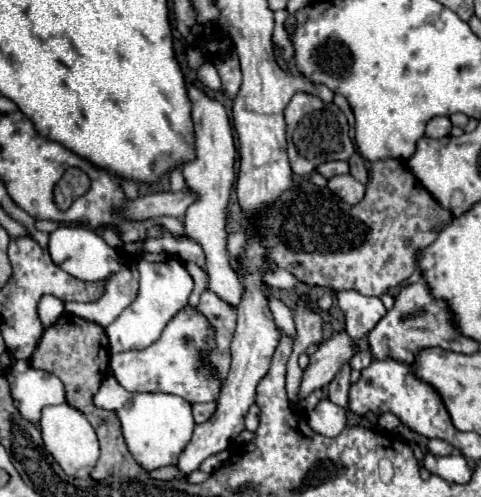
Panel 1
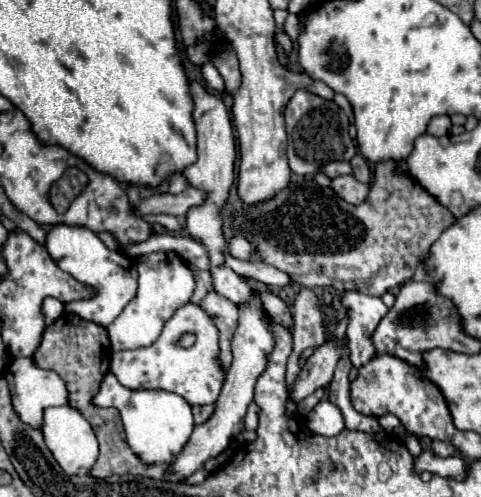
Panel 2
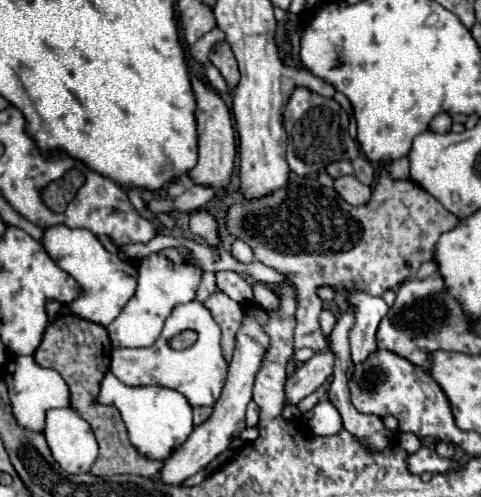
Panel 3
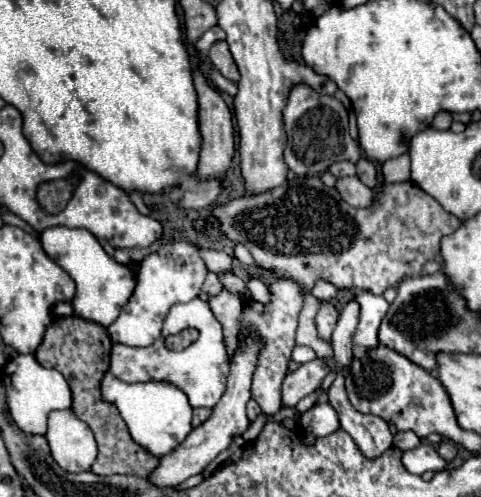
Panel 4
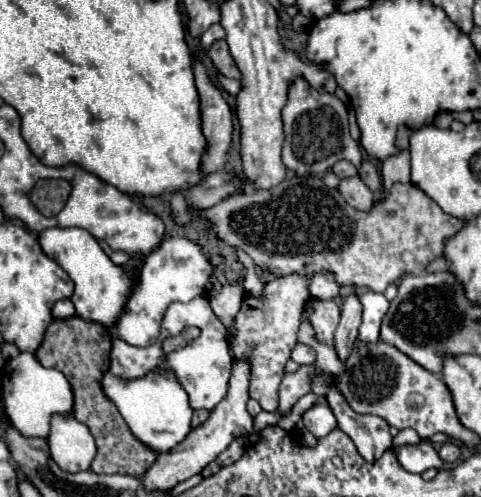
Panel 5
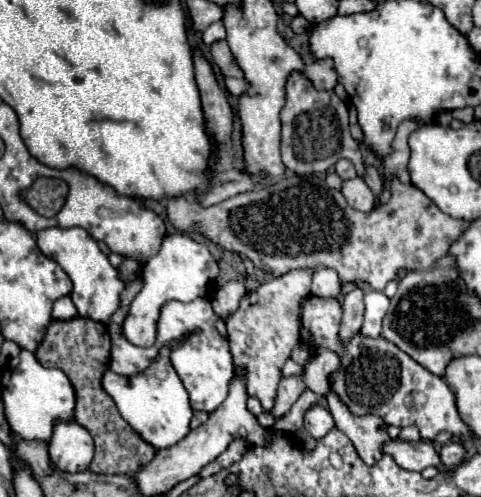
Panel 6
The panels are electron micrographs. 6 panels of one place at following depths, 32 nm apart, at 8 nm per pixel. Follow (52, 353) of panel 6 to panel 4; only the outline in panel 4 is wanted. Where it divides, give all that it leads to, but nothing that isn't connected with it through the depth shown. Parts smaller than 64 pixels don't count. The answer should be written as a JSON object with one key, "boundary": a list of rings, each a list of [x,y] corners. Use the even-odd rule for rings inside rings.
{"boundary":[[[56,316],[46,328],[44,340],[34,356],[44,368],[54,368],[66,378],[72,390],[72,410],[94,432],[98,442],[98,458],[92,464],[92,472],[100,476],[136,474],[148,478],[156,470],[158,458],[148,456],[148,452],[144,452],[142,448],[136,448],[118,408],[100,400],[100,380],[110,368],[110,348],[112,340],[104,326],[78,316]]]}

